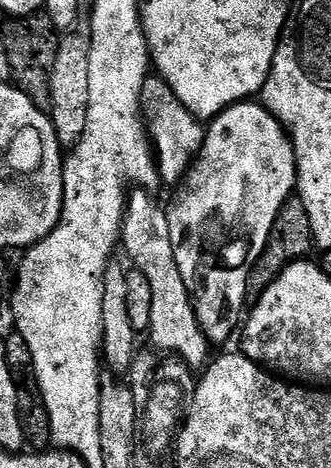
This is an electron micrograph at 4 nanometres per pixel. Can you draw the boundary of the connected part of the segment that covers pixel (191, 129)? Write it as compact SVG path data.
M151 75L143 83L141 112L153 146L158 178L162 182L184 182L194 158L204 145L206 126L179 101L175 91L158 75Z

